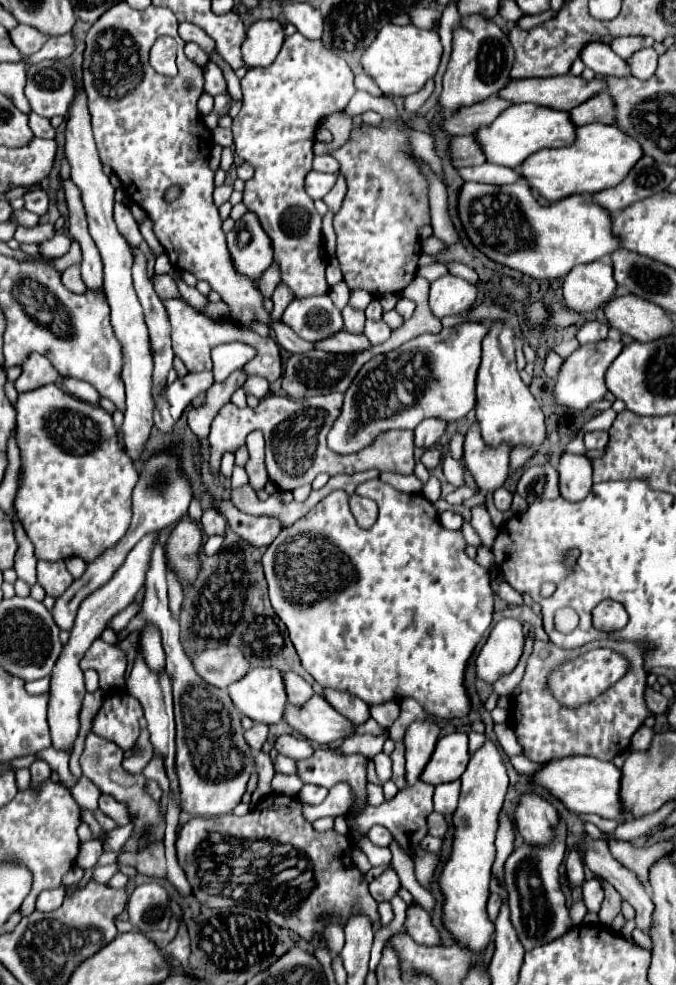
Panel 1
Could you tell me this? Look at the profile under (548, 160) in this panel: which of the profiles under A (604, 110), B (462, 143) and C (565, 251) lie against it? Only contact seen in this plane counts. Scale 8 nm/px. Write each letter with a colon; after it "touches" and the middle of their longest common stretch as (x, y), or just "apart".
A: touches (595, 122)
B: apart
C: touches (571, 195)

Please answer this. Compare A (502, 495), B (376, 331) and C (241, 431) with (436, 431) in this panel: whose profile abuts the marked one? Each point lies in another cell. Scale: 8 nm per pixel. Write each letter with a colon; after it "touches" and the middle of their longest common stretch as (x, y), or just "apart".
A: apart
B: apart
C: touches (413, 438)

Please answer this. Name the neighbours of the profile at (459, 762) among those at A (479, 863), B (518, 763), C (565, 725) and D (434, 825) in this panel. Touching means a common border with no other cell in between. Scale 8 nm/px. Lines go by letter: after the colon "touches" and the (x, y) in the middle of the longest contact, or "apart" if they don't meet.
A: touches (466, 766)
B: apart
C: apart
D: apart

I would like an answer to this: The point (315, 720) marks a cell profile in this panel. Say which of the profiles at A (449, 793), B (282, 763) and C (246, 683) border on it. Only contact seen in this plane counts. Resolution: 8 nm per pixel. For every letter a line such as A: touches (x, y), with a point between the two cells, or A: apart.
A: apart
B: apart
C: touches (283, 710)

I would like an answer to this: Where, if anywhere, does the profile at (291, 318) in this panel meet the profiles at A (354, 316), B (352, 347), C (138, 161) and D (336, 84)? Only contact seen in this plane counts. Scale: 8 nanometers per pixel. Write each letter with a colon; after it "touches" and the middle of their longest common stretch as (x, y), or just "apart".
A: touches (342, 319)
B: touches (329, 337)
C: touches (296, 333)
D: touches (310, 295)

